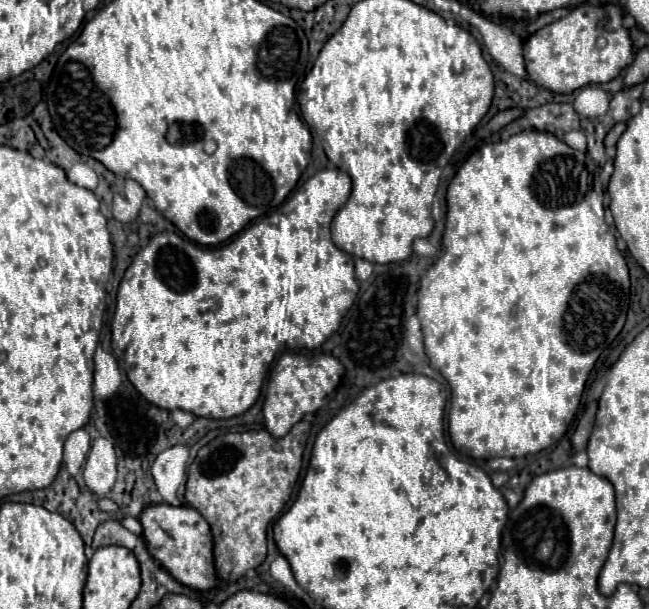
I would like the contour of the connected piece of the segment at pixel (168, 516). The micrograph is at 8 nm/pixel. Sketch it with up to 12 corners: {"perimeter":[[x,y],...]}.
{"perimeter":[[197,509],[141,513],[149,553],[193,591],[221,585]]}

